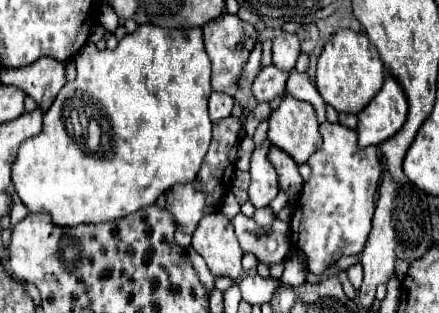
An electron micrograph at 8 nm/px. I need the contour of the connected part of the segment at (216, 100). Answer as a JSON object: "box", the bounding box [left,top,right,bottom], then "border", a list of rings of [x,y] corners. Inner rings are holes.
{"box":[210,91,234,123],"border":[[[214,91],[210,95],[210,119],[216,123],[220,119],[226,119],[230,113],[232,113],[232,105],[234,105],[234,99],[230,95],[224,95],[224,93],[218,93]]]}

